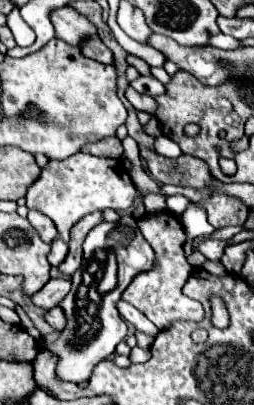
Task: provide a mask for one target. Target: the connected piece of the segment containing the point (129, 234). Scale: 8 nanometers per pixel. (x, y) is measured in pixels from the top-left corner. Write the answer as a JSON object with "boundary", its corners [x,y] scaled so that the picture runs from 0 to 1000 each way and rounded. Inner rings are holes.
{"boundary":[[[512,528],[480,533],[472,548],[409,548],[394,553],[394,563],[362,563],[362,573],[331,593],[323,662],[307,662],[283,677],[283,716],[228,751],[252,765],[260,805],[213,844],[165,844],[165,859],[228,884],[220,894],[228,938],[339,948],[362,928],[370,904],[417,889],[457,864],[465,844],[496,835],[496,795],[472,785],[457,765],[457,741],[472,741],[480,721],[535,677],[598,667],[598,657],[606,657],[606,617],[567,593],[567,583],[551,583],[543,553]],[[433,627],[449,627],[465,647],[465,696],[449,716],[386,726],[378,706],[409,681]]]}

